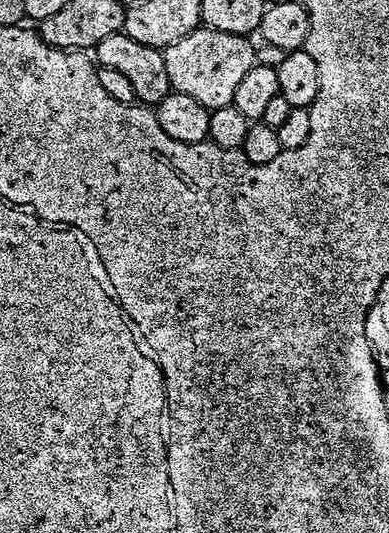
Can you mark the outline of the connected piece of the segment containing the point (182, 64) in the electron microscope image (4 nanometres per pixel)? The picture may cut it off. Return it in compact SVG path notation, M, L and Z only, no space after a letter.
M200 28L189 32L189 36L181 36L181 40L162 47L171 90L191 96L197 100L197 104L207 107L209 111L231 105L237 84L241 84L241 79L245 77L245 72L249 72L249 68L257 65L256 47L251 41L250 37L241 34Z

